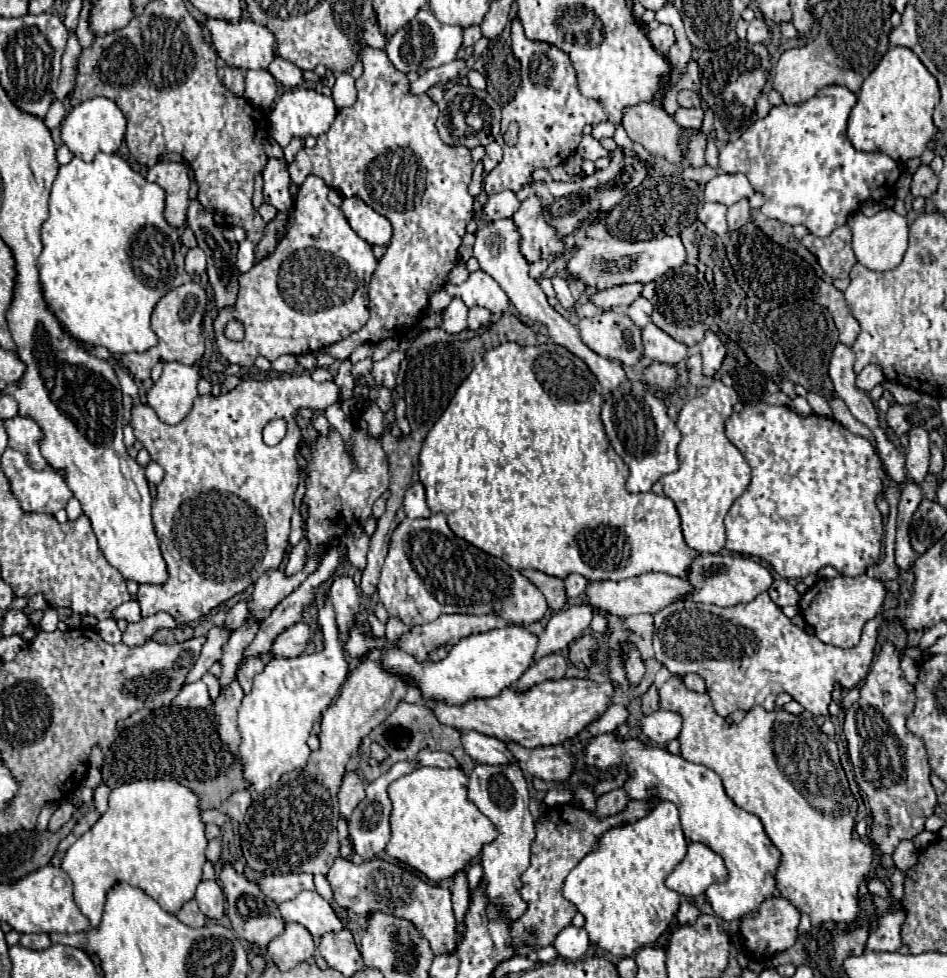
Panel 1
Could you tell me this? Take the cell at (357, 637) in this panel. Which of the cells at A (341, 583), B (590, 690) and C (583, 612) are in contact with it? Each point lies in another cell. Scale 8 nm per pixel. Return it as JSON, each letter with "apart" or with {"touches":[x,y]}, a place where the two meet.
{"A":{"touches":[349,628]},"B":{"touches":[473,699]},"C":{"touches":[535,649]}}

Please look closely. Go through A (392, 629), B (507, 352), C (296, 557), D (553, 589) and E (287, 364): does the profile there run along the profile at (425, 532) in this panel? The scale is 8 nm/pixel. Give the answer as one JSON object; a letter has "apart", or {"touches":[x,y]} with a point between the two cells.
{"A":{"touches":[401,620]},"B":{"touches":[473,544]},"C":"apart","D":{"touches":[537,589]},"E":"apart"}

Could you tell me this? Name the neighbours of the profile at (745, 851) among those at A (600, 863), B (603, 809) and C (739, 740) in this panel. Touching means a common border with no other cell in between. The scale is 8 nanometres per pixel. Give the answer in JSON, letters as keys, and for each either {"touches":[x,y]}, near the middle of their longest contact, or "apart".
{"A":{"touches":[678,815]},"B":{"touches":[626,792]},"C":{"touches":[743,809]}}

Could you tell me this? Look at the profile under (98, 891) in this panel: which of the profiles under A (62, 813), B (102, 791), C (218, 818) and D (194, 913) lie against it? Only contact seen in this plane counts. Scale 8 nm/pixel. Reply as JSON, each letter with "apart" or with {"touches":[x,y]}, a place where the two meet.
{"A":"apart","B":{"touches":[107,804]},"C":{"touches":[201,818]},"D":{"touches":[183,905]}}

